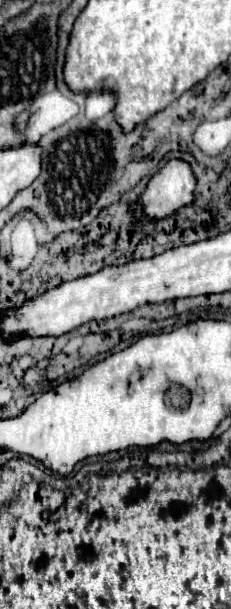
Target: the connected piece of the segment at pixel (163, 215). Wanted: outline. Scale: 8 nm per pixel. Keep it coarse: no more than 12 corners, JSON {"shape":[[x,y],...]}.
{"shape":[[170,159],[138,205],[148,221],[194,205],[196,173]]}

